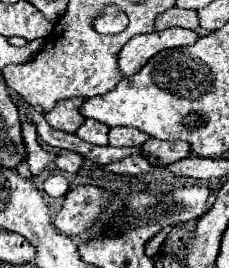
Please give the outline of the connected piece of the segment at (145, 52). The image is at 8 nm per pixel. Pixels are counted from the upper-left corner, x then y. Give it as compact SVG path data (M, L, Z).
M168 28L162 32L150 32L132 38L128 44L118 54L118 68L124 76L136 74L154 54L166 50L166 48L176 48L176 46L190 46L196 42L198 34L192 30L184 28Z

